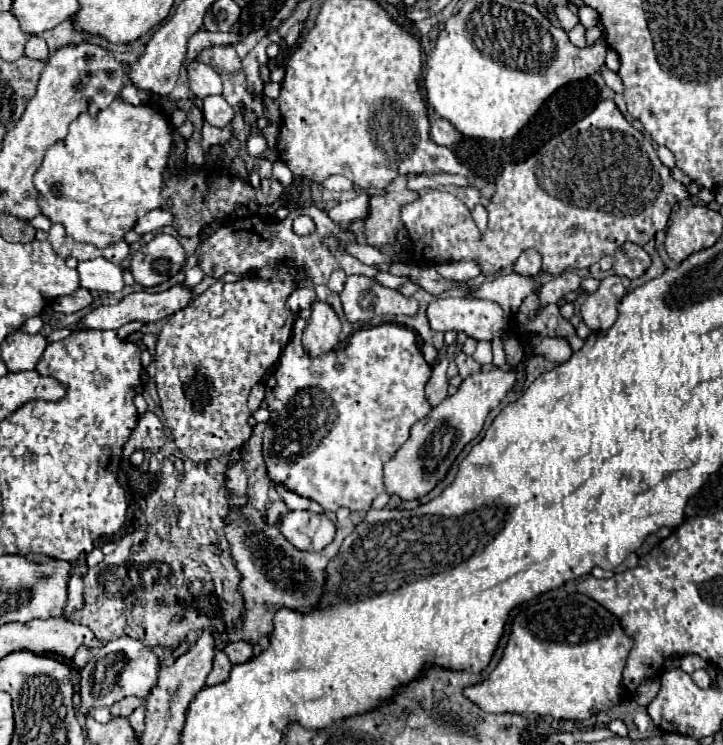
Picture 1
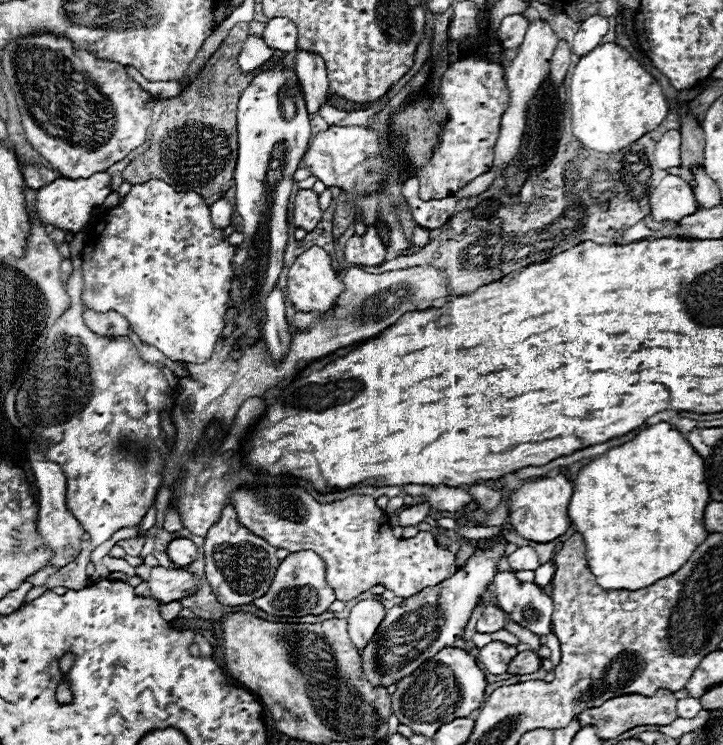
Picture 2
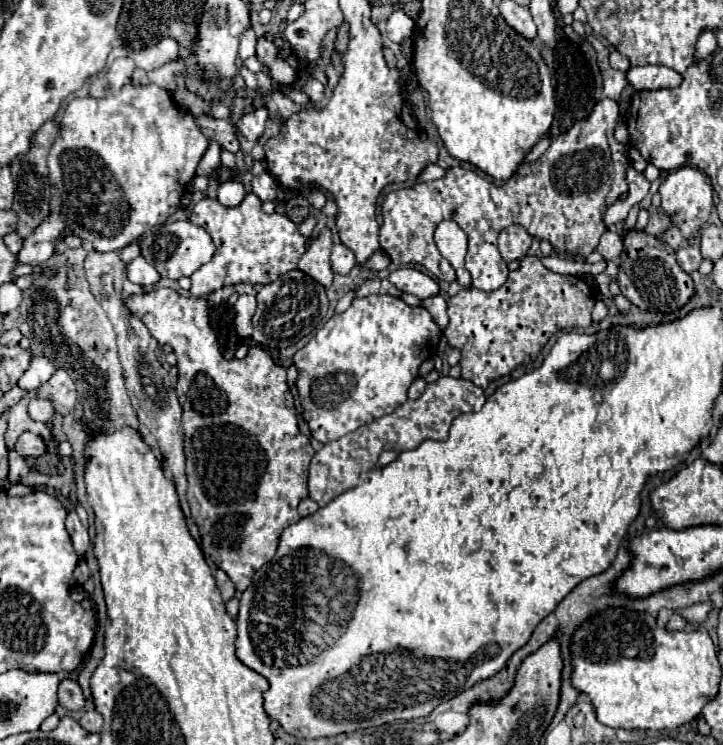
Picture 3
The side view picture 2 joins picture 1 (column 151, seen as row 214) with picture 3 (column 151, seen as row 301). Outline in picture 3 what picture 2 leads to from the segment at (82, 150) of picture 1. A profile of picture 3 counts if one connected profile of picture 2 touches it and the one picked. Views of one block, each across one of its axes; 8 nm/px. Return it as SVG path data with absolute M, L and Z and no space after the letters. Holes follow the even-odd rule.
M128 82L120 94L116 96L110 96L110 98L102 98L102 100L96 100L92 96L86 96L86 98L74 98L66 110L64 110L64 116L62 116L62 122L60 122L60 134L58 138L54 140L52 148L50 148L50 154L48 154L48 170L50 170L50 186L52 186L52 198L50 198L50 214L40 222L40 226L24 240L24 248L16 254L18 256L18 264L32 264L32 266L40 266L44 264L52 254L54 254L54 248L56 244L66 238L68 234L74 234L78 236L80 240L92 244L92 248L96 252L114 252L114 250L122 250L126 248L128 244L132 244L134 240L138 240L144 232L148 232L150 228L154 226L160 226L168 216L172 216L178 208L180 208L180 200L182 196L186 194L186 184L194 178L194 170L200 162L200 158L204 156L204 152L208 150L208 138L200 132L198 124L196 124L196 118L178 106L178 102L172 98L170 92L166 92L164 88L158 88L156 84L134 84L134 82Z

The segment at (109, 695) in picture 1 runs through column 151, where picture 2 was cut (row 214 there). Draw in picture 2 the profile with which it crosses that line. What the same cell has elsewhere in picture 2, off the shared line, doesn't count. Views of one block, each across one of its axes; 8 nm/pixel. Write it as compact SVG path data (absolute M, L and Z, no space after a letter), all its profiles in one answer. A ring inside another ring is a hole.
M668 174L648 198L650 216L656 222L674 222L694 214L698 210L698 200L688 182L678 176Z

